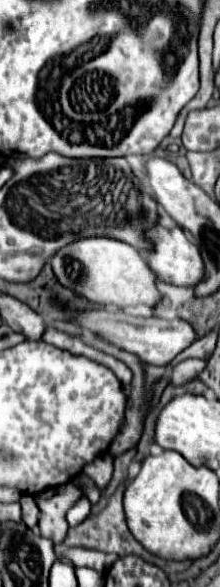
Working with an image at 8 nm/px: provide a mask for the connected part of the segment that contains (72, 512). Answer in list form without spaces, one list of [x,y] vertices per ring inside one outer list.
[[[82,496],[82,498],[68,510],[66,520],[68,520],[70,526],[78,526],[80,522],[84,522],[84,520],[88,518],[88,514],[90,514],[90,502],[88,502],[86,496]]]

